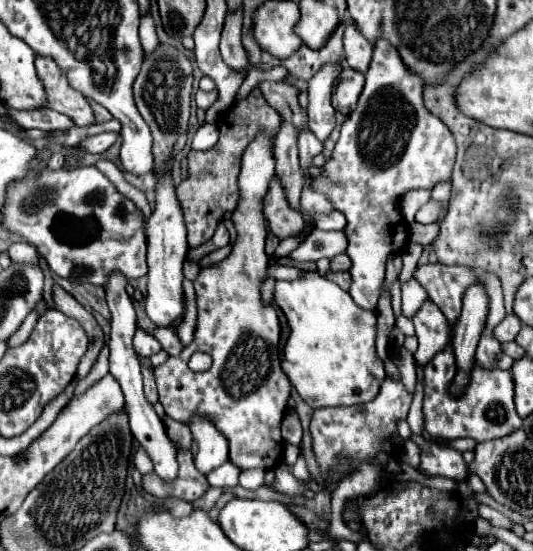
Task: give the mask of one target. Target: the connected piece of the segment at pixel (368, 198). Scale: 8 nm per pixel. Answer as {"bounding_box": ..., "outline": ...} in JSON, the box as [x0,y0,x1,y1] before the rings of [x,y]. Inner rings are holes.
{"bounding_box":[315,39,455,311],"outline":[[[379,39],[373,49],[371,65],[365,73],[365,87],[359,97],[357,109],[347,117],[347,121],[341,127],[341,137],[335,145],[335,151],[325,165],[325,175],[321,179],[315,179],[315,189],[325,193],[337,211],[341,211],[347,217],[345,235],[349,239],[347,255],[351,257],[351,277],[353,285],[349,289],[353,301],[367,309],[375,311],[381,283],[385,277],[385,263],[391,253],[403,251],[407,245],[407,223],[401,219],[399,213],[399,199],[409,191],[417,187],[433,189],[437,181],[449,179],[451,169],[455,163],[455,137],[447,129],[439,117],[431,115],[427,107],[423,107],[423,81],[409,73],[399,59],[399,53],[395,47],[391,47],[385,39]],[[405,229],[405,239],[399,239],[395,233],[401,233]]]}

